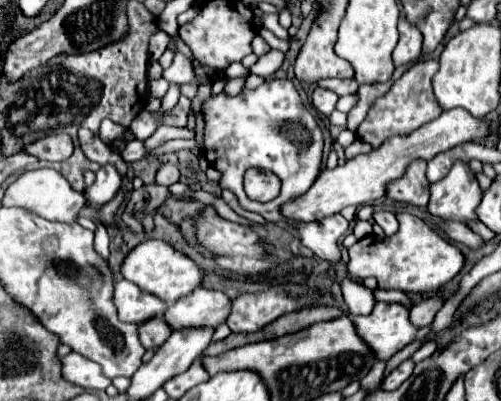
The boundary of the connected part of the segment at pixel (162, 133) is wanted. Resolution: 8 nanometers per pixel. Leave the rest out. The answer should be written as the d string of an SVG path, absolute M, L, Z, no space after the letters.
M161 126L159 130L157 130L151 138L147 138L143 144L145 144L145 150L153 152L161 142L167 142L167 140L173 139L192 139L193 136L195 136L195 132L186 127Z

